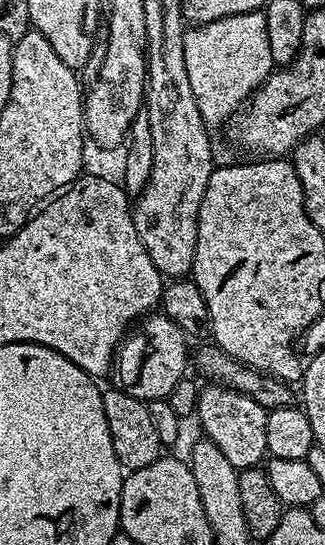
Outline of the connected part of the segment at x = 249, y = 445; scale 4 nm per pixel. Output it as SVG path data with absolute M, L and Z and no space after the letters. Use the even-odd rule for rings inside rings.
M208 385L201 390L194 416L200 422L203 438L208 439L218 449L222 449L226 461L238 469L260 467L268 455L266 445L266 417L268 411L258 401L238 393L233 387Z

